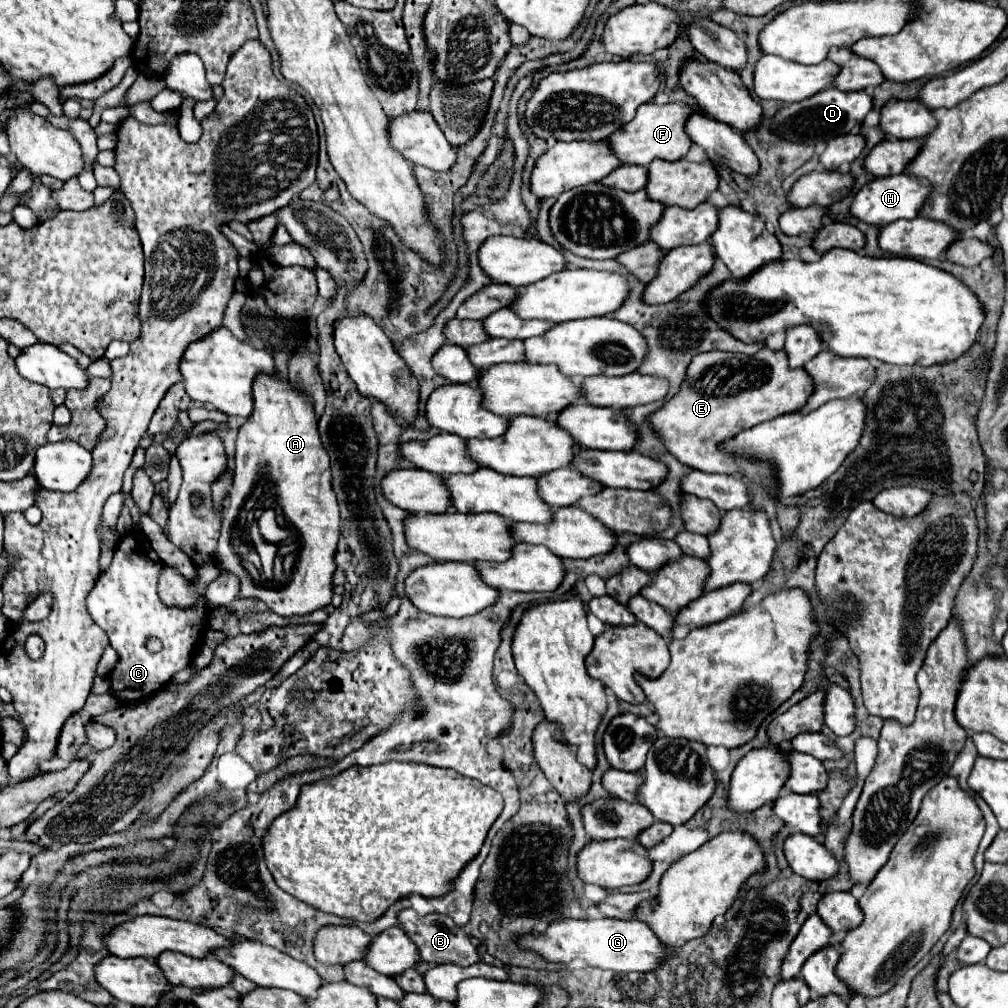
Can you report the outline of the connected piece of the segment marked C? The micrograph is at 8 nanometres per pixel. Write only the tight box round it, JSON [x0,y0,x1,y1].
[87,534,207,702]

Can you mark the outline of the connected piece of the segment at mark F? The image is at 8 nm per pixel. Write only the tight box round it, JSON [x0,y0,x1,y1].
[607,102,693,168]

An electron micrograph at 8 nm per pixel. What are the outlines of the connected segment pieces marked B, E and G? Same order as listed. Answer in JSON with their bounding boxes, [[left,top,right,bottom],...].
[[399,908,479,966],[651,346,815,494],[519,892,669,972]]

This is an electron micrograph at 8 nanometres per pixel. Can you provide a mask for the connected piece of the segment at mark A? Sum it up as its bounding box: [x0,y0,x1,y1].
[215,376,339,618]

